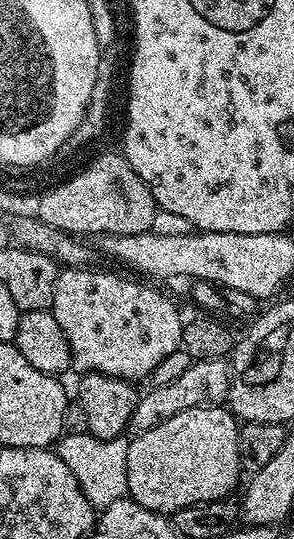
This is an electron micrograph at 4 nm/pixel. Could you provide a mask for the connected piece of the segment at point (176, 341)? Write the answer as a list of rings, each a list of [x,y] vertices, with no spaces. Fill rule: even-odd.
[[[63,267],[60,268],[59,278],[55,284],[55,294],[53,295],[53,303],[49,312],[57,319],[57,323],[61,323],[61,331],[65,331],[65,339],[69,343],[69,351],[71,352],[71,369],[76,374],[84,373],[104,373],[110,377],[120,377],[132,383],[139,383],[142,377],[147,377],[166,357],[171,357],[176,352],[180,352],[183,344],[183,327],[184,318],[179,318],[179,309],[162,293],[159,289],[154,289],[154,284],[142,285],[139,281],[130,281],[127,277],[118,277],[115,273],[110,273],[107,269],[95,269],[96,267]]]

